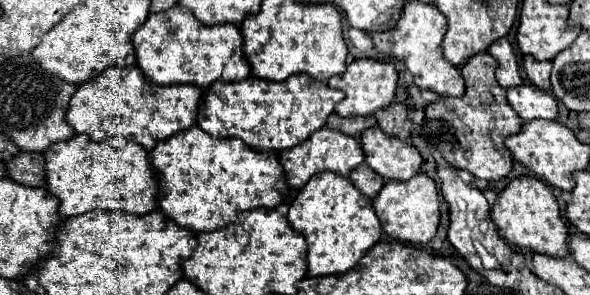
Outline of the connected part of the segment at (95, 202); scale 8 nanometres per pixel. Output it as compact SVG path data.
M75 135L69 141L53 143L45 149L45 187L51 195L59 199L59 215L73 217L87 211L103 209L103 211L125 211L133 215L145 215L157 207L157 179L147 163L147 151L137 143L131 143L123 137L109 137L101 143L91 141L87 135Z

